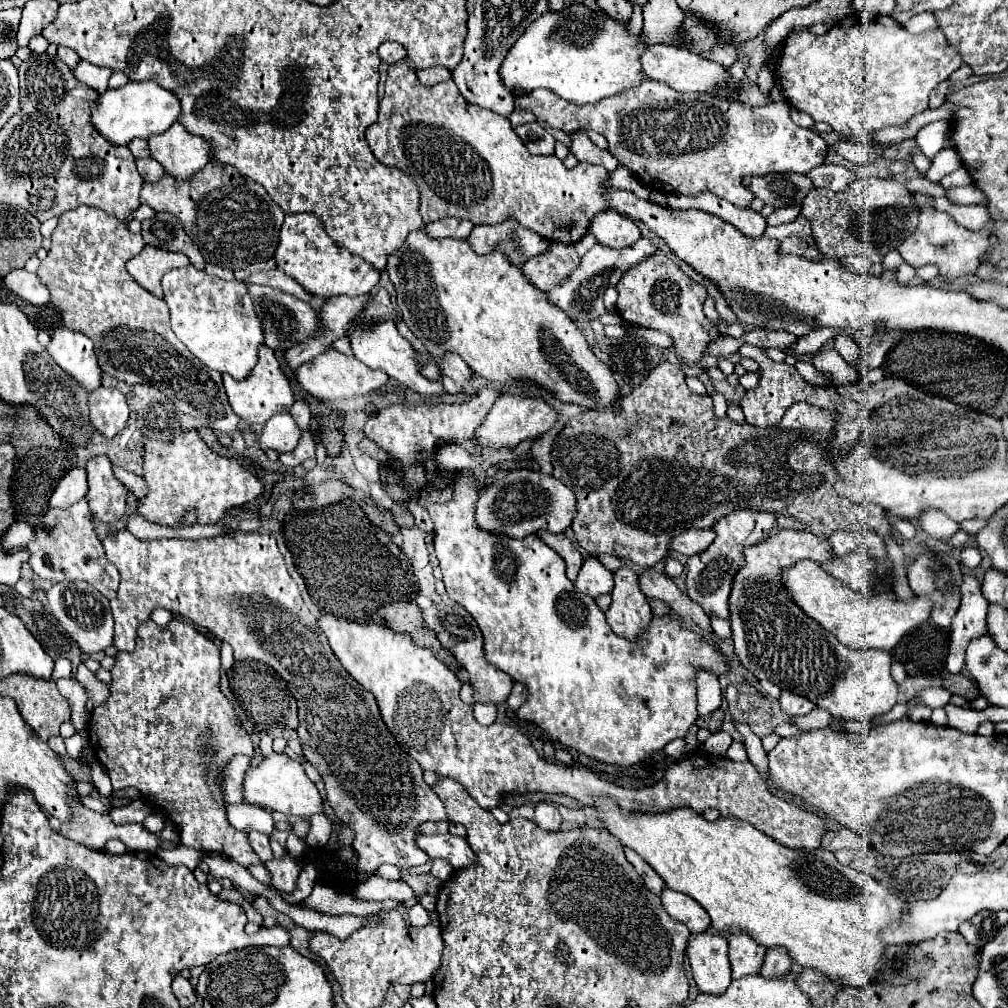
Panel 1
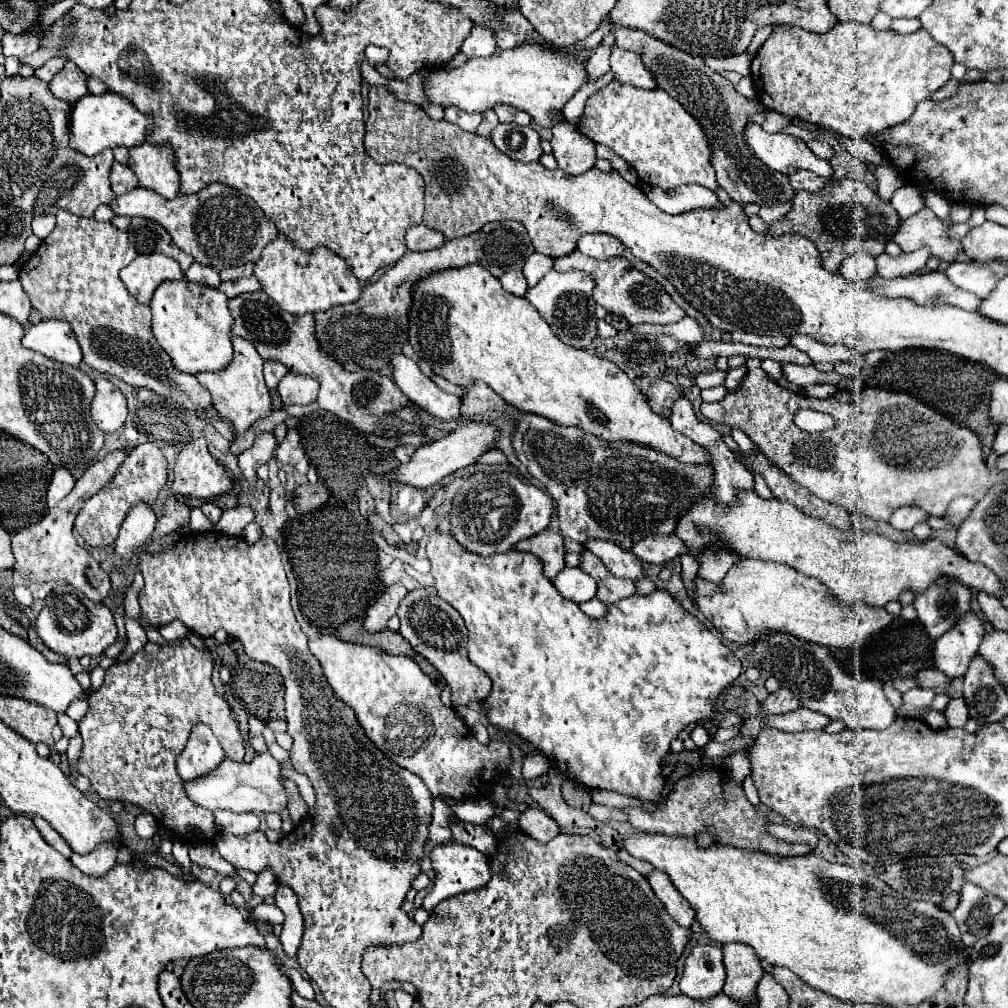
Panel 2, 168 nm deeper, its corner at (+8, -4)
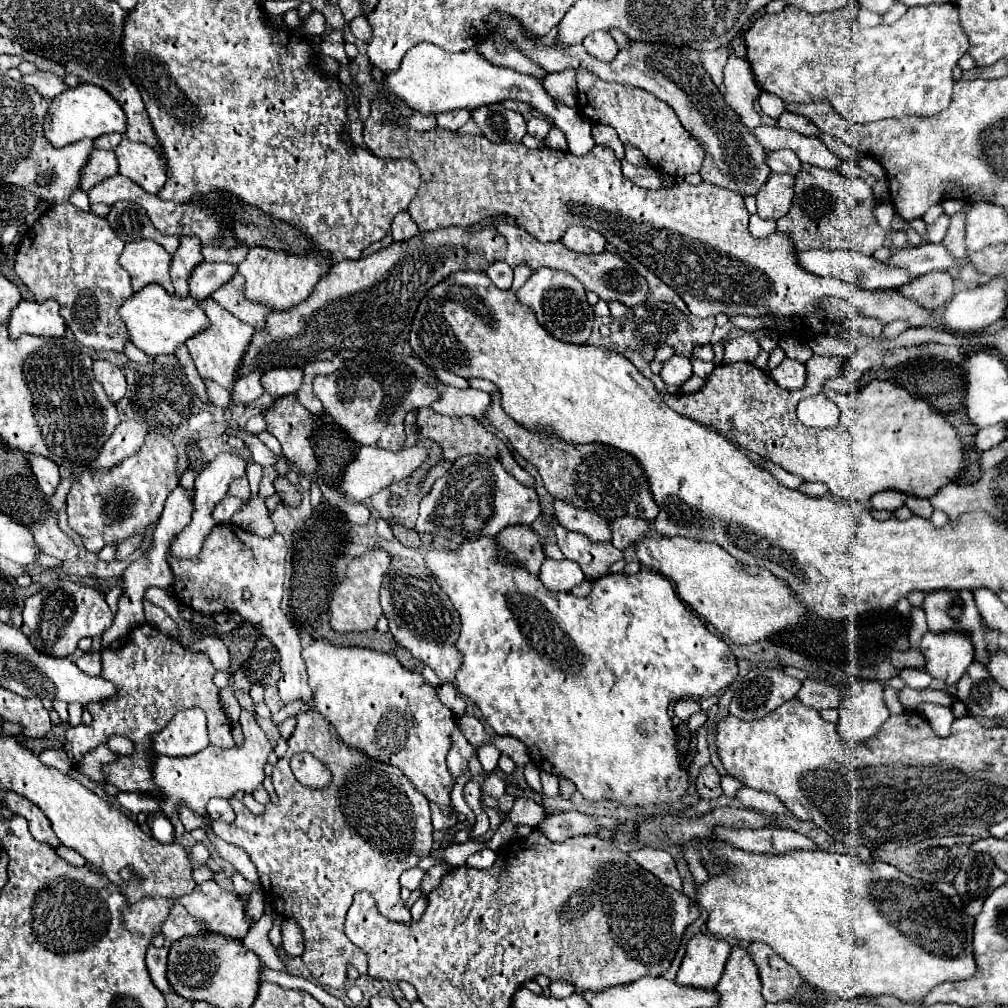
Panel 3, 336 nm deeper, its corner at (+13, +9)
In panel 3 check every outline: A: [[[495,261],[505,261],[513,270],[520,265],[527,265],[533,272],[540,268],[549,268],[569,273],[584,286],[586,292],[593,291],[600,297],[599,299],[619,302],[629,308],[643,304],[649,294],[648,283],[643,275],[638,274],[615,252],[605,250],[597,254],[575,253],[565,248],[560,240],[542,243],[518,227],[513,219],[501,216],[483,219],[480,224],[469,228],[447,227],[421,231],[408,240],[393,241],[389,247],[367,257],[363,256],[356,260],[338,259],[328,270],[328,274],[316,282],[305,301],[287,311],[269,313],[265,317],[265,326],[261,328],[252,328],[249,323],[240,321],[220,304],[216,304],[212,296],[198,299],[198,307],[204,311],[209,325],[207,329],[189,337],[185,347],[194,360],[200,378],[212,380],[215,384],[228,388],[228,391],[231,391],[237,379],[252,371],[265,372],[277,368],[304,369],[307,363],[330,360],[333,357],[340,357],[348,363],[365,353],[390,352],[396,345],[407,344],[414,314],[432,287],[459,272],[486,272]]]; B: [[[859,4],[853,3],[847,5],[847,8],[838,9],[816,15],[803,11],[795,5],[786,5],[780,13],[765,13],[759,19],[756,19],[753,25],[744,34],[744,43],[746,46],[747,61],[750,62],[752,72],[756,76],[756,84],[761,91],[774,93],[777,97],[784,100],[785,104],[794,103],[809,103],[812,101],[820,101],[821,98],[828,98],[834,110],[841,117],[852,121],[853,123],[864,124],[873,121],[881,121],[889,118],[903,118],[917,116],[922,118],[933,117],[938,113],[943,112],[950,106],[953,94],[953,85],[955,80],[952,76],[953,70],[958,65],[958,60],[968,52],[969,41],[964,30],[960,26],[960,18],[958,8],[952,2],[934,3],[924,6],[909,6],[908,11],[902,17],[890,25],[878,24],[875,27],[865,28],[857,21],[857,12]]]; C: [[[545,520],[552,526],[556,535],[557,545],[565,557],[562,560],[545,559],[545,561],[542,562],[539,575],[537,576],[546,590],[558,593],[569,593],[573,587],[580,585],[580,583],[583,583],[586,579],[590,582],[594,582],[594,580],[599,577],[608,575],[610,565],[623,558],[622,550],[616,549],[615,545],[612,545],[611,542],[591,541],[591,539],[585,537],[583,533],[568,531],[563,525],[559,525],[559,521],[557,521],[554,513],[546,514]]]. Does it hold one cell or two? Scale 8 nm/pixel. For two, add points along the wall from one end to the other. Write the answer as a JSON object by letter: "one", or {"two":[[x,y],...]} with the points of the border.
{"A":{"two":[[255,328],[245,346],[244,355],[240,359],[239,367],[235,372],[238,378]]},"B":"one","C":{"two":[[565,558],[573,560],[586,578]]}}

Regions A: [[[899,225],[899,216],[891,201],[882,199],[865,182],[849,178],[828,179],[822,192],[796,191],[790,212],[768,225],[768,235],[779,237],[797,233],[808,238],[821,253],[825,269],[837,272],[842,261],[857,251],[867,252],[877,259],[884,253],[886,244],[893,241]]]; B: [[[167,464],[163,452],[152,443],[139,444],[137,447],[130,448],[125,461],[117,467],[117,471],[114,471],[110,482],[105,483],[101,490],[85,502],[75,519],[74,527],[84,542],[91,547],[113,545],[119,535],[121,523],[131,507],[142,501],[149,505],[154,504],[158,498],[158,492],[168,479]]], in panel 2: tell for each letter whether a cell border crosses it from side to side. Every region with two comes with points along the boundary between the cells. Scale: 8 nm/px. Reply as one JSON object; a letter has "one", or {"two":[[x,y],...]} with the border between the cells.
{"A":"one","B":"one"}

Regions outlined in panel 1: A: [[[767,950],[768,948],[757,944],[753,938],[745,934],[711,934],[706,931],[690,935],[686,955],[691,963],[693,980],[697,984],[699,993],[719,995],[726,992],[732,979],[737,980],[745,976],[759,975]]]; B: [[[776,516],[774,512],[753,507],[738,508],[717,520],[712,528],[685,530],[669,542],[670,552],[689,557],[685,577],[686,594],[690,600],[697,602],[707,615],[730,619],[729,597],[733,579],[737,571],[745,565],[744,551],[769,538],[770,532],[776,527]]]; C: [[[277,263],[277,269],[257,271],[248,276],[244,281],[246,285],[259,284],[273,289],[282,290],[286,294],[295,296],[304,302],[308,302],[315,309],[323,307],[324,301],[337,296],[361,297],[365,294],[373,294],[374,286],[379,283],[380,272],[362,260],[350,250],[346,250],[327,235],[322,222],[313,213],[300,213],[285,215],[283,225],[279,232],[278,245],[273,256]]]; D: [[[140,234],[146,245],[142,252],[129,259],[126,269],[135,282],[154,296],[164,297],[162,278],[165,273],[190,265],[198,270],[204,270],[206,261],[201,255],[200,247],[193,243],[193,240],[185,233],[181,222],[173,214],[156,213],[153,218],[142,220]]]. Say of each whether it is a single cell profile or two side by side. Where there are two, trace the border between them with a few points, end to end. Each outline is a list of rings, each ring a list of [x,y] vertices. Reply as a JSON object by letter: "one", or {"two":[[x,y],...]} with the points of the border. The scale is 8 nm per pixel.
{"A":{"two":[[727,935],[727,957],[732,978]]},"B":{"two":[[712,528],[715,534],[711,543],[704,550],[694,553],[689,557]]},"C":{"two":[[277,269],[292,277],[309,293],[324,300]]},"D":{"two":[[146,245],[155,245],[163,249],[181,252],[190,264]]}}

